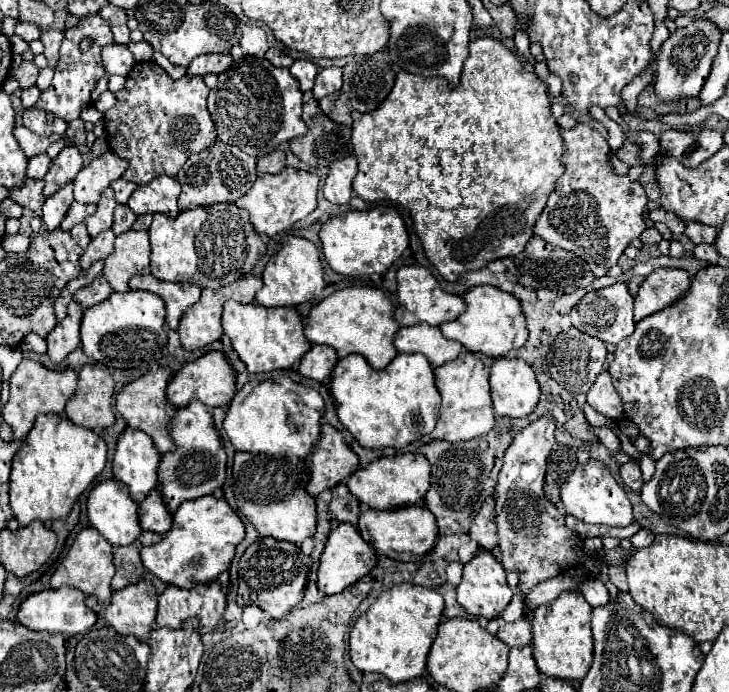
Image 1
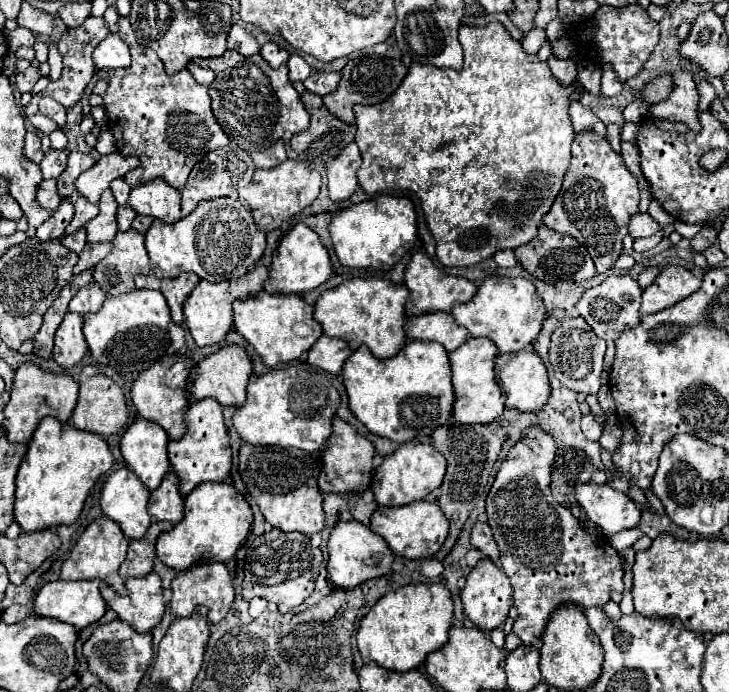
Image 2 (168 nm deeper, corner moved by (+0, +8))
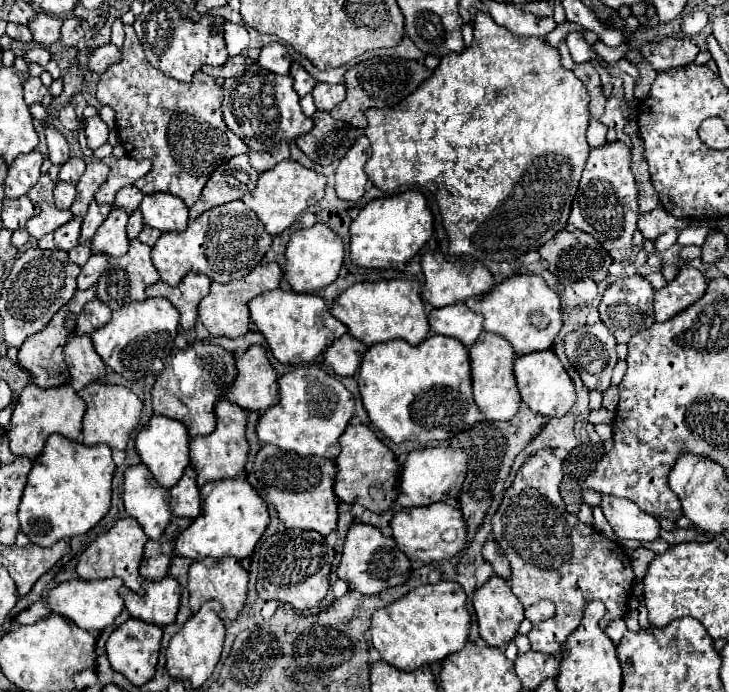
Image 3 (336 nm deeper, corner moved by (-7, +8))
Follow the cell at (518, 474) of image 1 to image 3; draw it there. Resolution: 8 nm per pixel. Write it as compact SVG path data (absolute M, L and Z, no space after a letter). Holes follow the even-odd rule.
M540 449L540 453L530 455L516 471L512 485L506 489L504 499L492 517L492 535L504 549L512 567L510 587L514 595L524 607L530 607L540 599L548 599L556 605L554 617L532 625L532 631L528 633L534 651L554 655L558 655L556 651L562 649L566 637L580 625L590 601L602 601L606 605L600 629L624 615L628 611L626 605L634 581L628 553L566 511L558 491L562 475L562 461L554 455L554 449Z

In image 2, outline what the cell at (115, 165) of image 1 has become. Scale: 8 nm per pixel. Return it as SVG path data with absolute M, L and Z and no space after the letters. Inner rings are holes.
M111 153L101 157L93 169L87 169L77 179L77 191L91 203L97 203L101 193L109 189L113 179L123 177L127 171L135 169L139 165L137 157L125 157L121 153Z

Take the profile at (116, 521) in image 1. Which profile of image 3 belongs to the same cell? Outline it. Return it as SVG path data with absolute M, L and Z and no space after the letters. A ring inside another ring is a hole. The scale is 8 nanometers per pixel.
M142 463L124 471L124 511L140 523L148 539L158 539L170 523L168 489L158 485Z

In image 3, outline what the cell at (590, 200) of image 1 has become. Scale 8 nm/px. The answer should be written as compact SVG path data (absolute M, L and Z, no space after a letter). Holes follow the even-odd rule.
M624 141L606 143L594 147L582 171L578 193L572 201L568 227L590 233L606 251L610 251L614 263L620 263L632 253L632 235L636 231L638 211L638 187L630 163L630 147Z

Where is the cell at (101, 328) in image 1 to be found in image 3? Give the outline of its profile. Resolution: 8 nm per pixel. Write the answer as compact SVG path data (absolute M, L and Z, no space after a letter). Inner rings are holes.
M148 297L144 301L132 301L112 313L112 319L96 329L90 337L96 353L124 379L146 379L150 373L162 371L162 359L170 355L178 329L178 311L170 301L160 297Z

